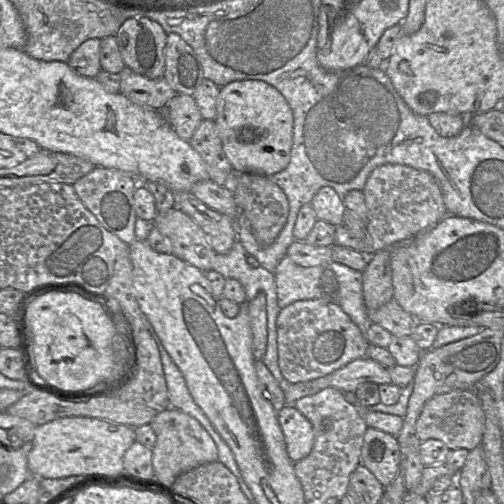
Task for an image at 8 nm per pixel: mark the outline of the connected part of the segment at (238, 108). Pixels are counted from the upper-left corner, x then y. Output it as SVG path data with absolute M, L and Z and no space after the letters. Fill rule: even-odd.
M238 80L220 88L214 120L234 170L271 176L287 167L293 145L293 111L285 97L262 80Z

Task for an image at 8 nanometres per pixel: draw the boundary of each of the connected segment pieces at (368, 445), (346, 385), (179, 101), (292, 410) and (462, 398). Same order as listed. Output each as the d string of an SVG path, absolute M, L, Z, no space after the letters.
M368 427L364 433L360 465L388 486L396 477L400 465L400 445L395 436Z
M368 356L354 360L329 374L330 386L342 392L355 392L365 382L392 383L389 369Z
M177 94L165 106L170 125L181 139L189 141L203 120L194 98L191 95Z
M286 405L277 413L289 458L298 462L309 455L314 444L310 421L294 405Z
M453 390L432 397L423 406L415 427L417 438L423 442L428 439L442 441L450 450L472 450L481 445L484 432L485 415L474 390Z

